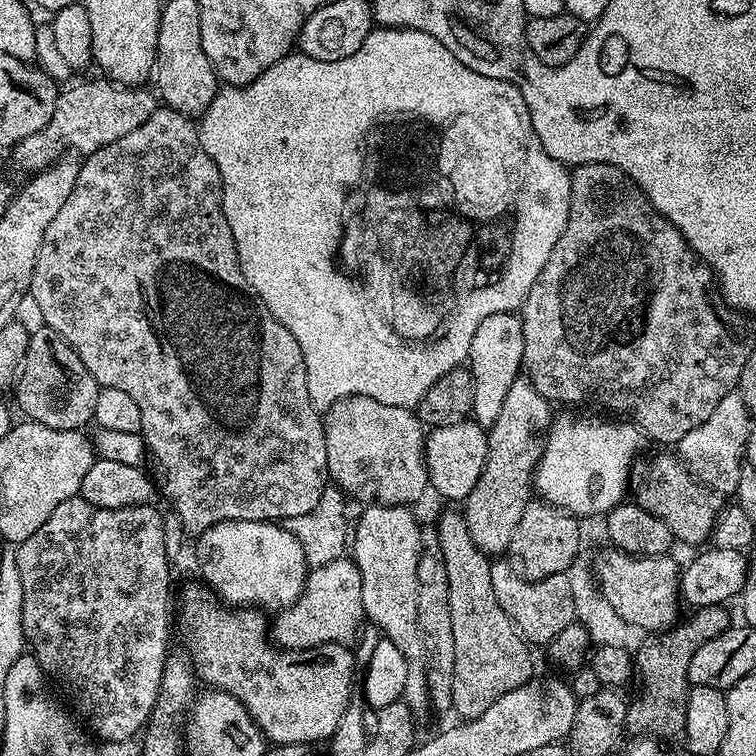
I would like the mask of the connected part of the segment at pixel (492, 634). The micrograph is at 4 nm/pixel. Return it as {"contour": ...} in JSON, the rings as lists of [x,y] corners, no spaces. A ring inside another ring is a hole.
{"contour":[[[463,511],[442,513],[440,521],[434,525],[434,531],[442,546],[446,578],[450,582],[450,622],[454,626],[454,690],[451,711],[457,712],[461,721],[473,720],[486,714],[488,707],[498,698],[502,698],[502,694],[510,694],[510,690],[533,679],[532,656],[528,653],[530,648],[524,637],[512,625],[506,610],[498,606],[498,598],[494,598],[493,561],[480,552],[478,546],[474,546],[474,538],[470,538],[470,528],[466,526]]]}

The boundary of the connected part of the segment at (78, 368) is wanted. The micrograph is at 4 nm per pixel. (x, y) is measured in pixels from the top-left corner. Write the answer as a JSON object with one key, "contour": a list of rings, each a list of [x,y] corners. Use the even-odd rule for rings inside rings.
{"contour":[[[37,327],[28,337],[28,349],[24,363],[14,381],[16,404],[33,424],[50,426],[54,430],[83,429],[83,424],[92,424],[100,383],[86,370],[86,362],[78,358],[74,346],[52,328]]]}

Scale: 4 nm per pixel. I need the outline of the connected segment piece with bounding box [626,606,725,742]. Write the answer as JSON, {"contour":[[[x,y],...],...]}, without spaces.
{"contour":[[[717,606],[695,613],[693,620],[677,623],[671,630],[648,634],[643,637],[644,645],[634,652],[634,668],[638,680],[644,683],[640,704],[629,703],[626,728],[636,738],[651,738],[657,742],[679,741],[686,726],[686,702],[688,701],[688,667],[698,646],[706,646],[710,638],[725,630],[723,607]]]}

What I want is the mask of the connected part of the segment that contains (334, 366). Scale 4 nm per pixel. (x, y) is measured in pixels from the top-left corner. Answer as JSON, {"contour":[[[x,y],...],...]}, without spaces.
{"contour":[[[373,27],[372,32],[362,42],[362,46],[354,54],[337,60],[315,60],[303,54],[289,54],[274,62],[270,70],[266,70],[249,84],[239,86],[224,86],[217,91],[216,97],[210,102],[210,106],[202,113],[198,120],[200,144],[210,154],[210,158],[218,166],[218,174],[222,178],[224,187],[224,213],[226,222],[230,222],[230,234],[234,234],[234,246],[238,254],[238,262],[246,282],[250,282],[252,289],[262,298],[262,302],[294,334],[294,338],[302,346],[302,358],[306,362],[306,374],[308,375],[308,389],[313,404],[317,406],[331,406],[336,400],[347,396],[365,396],[374,398],[378,402],[386,402],[386,406],[399,406],[400,408],[415,409],[420,399],[426,395],[428,388],[442,378],[451,368],[463,365],[468,359],[470,342],[474,342],[474,330],[482,323],[482,318],[490,318],[490,314],[499,312],[516,312],[523,305],[526,294],[534,286],[538,274],[542,274],[542,266],[546,266],[546,258],[550,258],[550,250],[562,238],[562,230],[568,225],[570,214],[570,194],[572,193],[572,178],[569,169],[560,164],[546,152],[542,142],[538,142],[538,134],[534,134],[534,126],[530,122],[530,110],[522,98],[522,94],[515,86],[498,78],[486,78],[486,74],[478,74],[478,70],[470,70],[438,38],[426,34],[422,30],[413,28],[385,28]]]}

